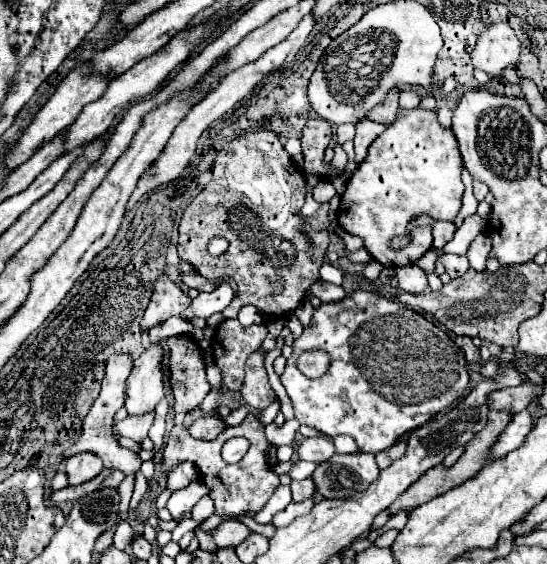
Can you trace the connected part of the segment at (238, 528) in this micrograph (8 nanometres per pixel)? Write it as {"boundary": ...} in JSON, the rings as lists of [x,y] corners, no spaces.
{"boundary":[[[227,521],[221,523],[219,527],[209,531],[213,541],[217,543],[217,547],[237,547],[241,541],[247,539],[247,535],[251,533],[243,523],[239,521]]]}

